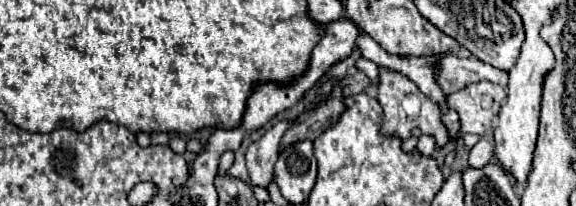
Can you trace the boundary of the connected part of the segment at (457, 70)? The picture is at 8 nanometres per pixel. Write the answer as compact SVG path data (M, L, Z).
M453 55L441 57L439 61L439 71L437 71L437 83L441 85L443 91L457 91L459 87L475 81L491 81L501 87L507 85L507 73L499 71L477 57L469 59L459 59Z

